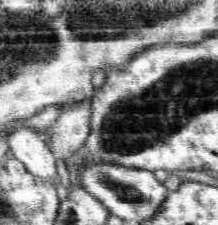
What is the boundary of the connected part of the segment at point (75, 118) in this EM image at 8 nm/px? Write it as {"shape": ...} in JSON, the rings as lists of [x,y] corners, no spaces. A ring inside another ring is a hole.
{"shape":[[[89,100],[63,106],[60,117],[48,129],[48,145],[56,159],[68,159],[82,148],[90,136],[90,116]]]}

